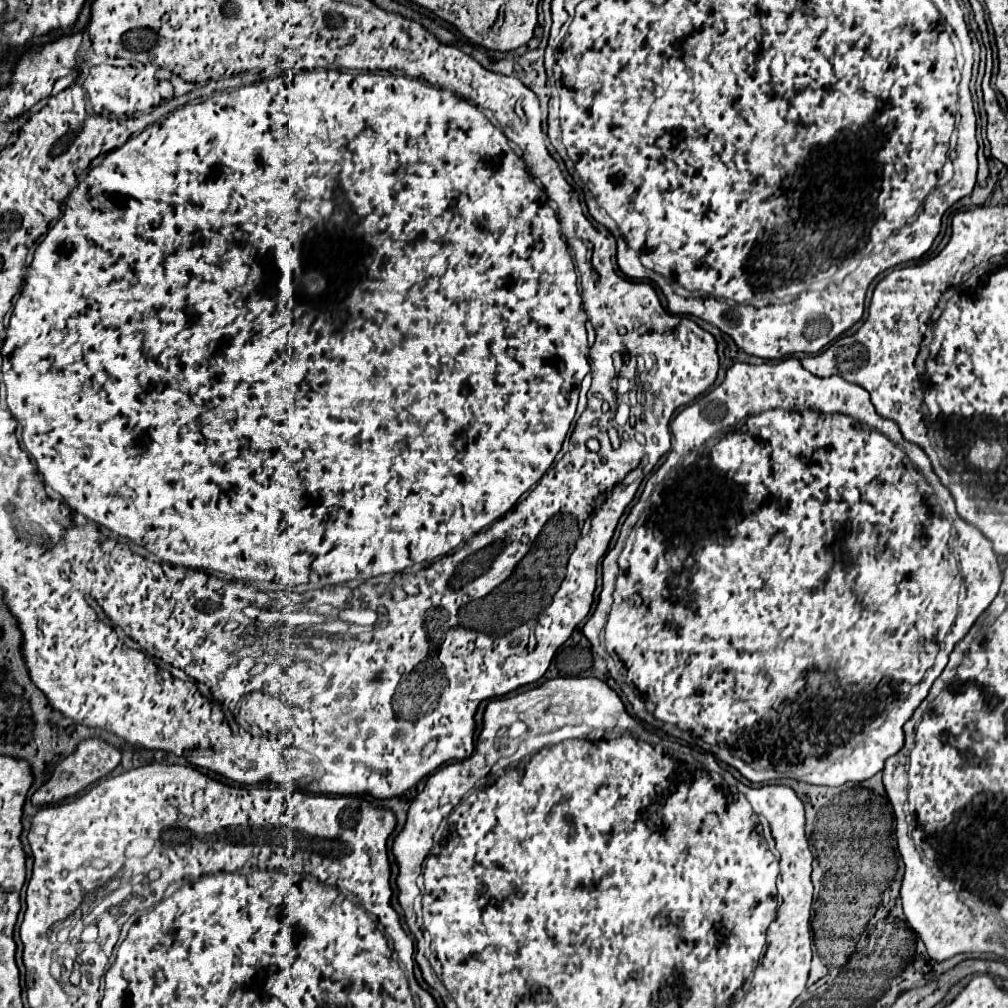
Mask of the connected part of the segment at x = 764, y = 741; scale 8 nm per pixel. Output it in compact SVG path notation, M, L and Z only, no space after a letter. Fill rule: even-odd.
M793 356L779 364L733 364L721 386L703 394L695 404L675 416L670 432L675 436L675 444L671 446L665 464L648 479L643 492L647 494L645 500L639 508L633 508L619 540L604 555L599 604L583 626L583 634L591 642L593 652L603 656L605 646L603 660L617 684L619 676L625 680L627 670L625 682L631 690L623 690L623 694L633 708L647 708L657 720L689 732L697 744L707 746L713 756L739 770L754 784L767 783L774 778L795 778L807 784L841 786L845 782L859 784L875 776L885 760L903 746L903 724L911 718L917 704L927 697L955 644L965 638L969 628L999 592L1003 574L991 542L975 526L965 524L957 516L949 490L932 470L929 471L929 458L919 446L901 438L895 422L883 420L875 412L867 390L843 382L839 376L817 378L803 370L801 362ZM715 446L731 446L731 454L725 454L725 450Z

